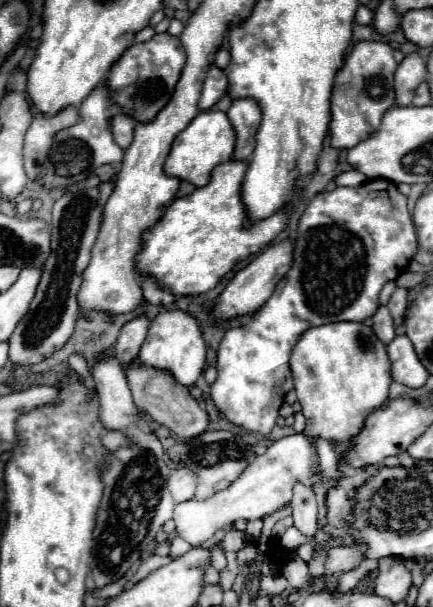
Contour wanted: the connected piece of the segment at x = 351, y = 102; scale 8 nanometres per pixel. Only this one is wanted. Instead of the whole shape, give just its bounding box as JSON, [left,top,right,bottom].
[331,41,397,149]

